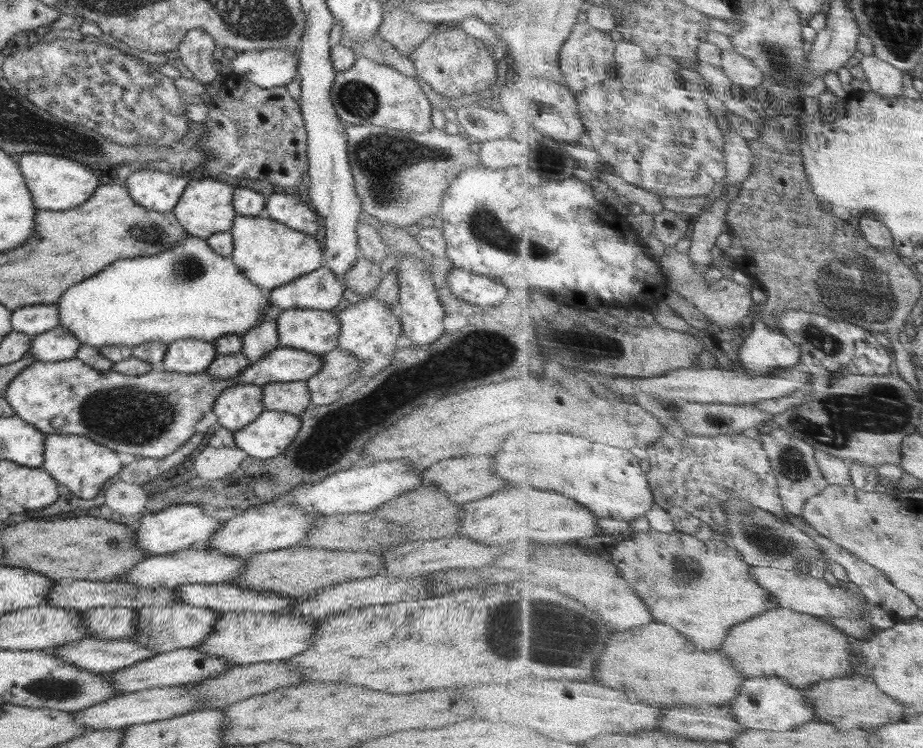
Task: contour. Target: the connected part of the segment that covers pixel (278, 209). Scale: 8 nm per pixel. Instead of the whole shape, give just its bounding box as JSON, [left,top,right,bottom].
[264,194,320,236]

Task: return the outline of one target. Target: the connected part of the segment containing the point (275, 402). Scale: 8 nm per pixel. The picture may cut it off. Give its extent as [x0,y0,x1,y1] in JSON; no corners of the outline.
[262,381,311,417]

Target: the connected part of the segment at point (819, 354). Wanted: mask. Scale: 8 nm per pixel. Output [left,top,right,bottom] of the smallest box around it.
[780,312,894,376]

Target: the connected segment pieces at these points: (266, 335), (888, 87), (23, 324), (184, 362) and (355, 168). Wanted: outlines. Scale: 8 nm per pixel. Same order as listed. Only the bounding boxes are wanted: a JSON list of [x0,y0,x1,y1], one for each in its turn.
[[241,306,280,364],[861,56,906,98],[10,304,60,337],[164,338,216,374],[343,124,480,230]]

